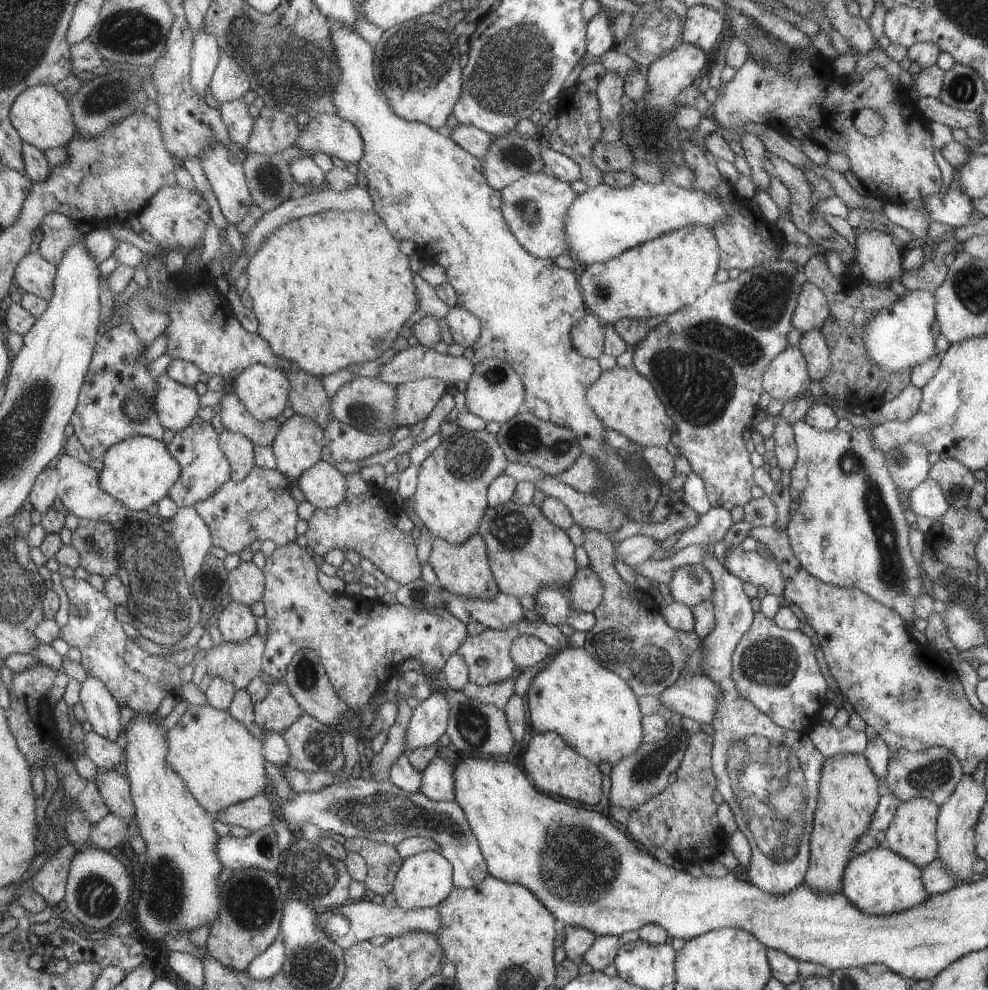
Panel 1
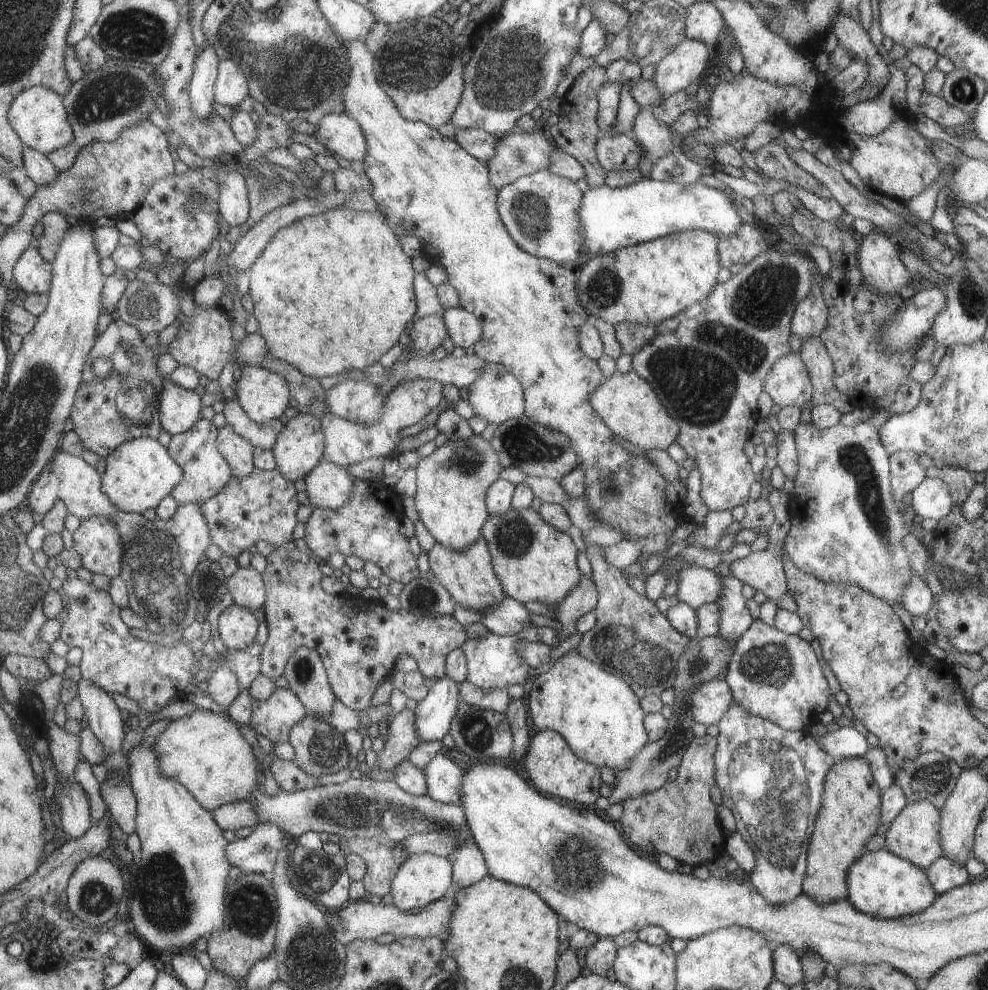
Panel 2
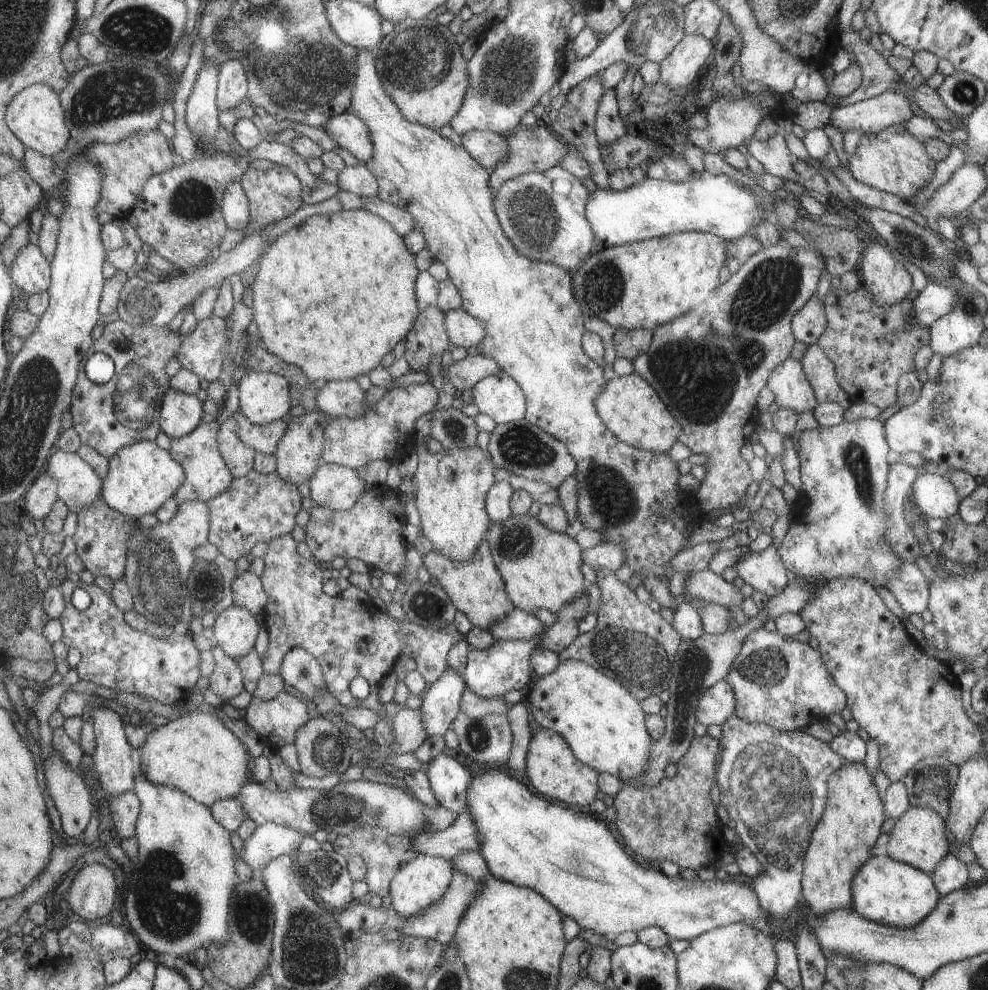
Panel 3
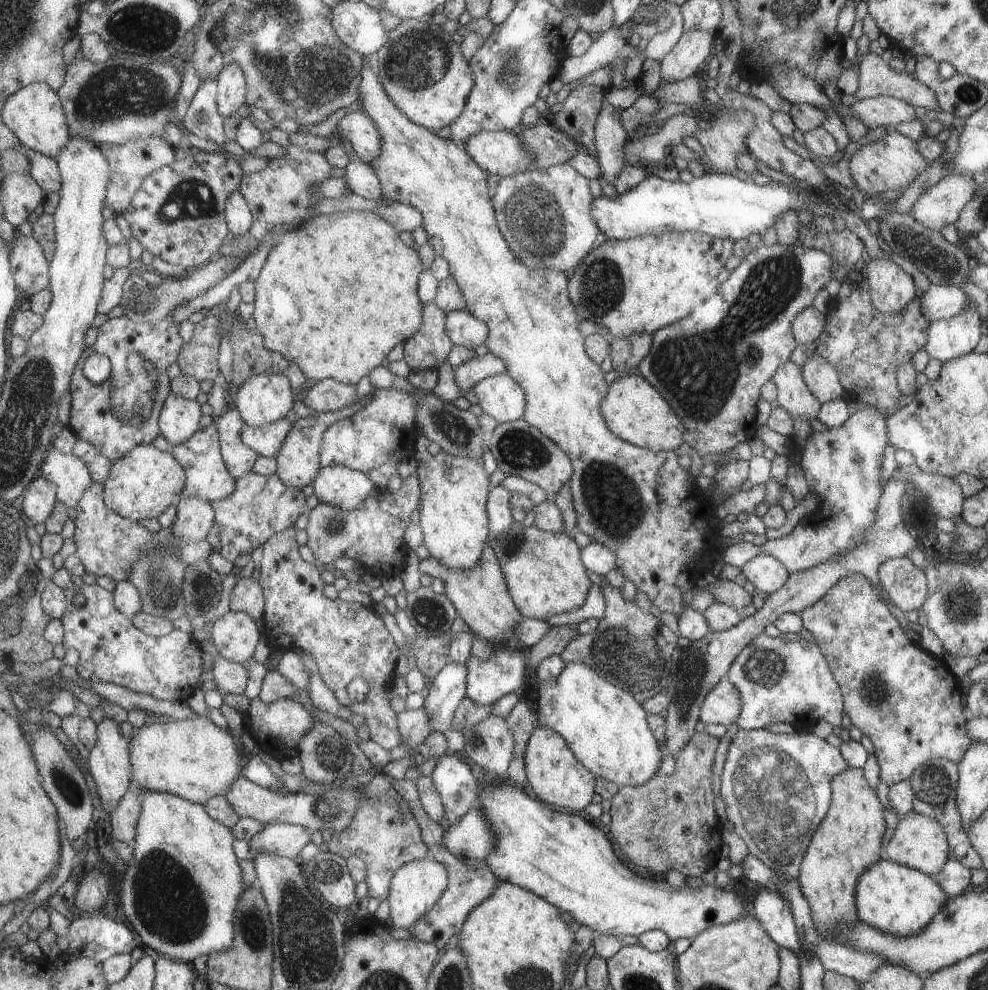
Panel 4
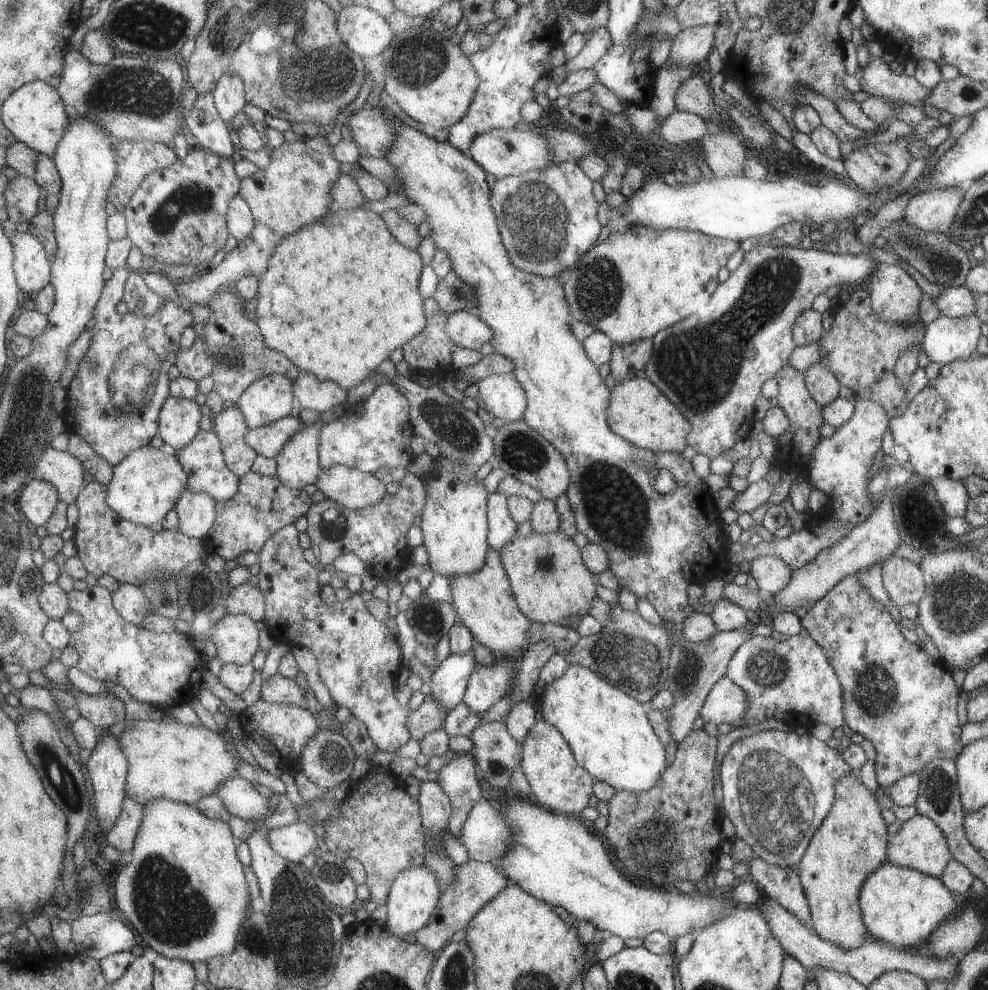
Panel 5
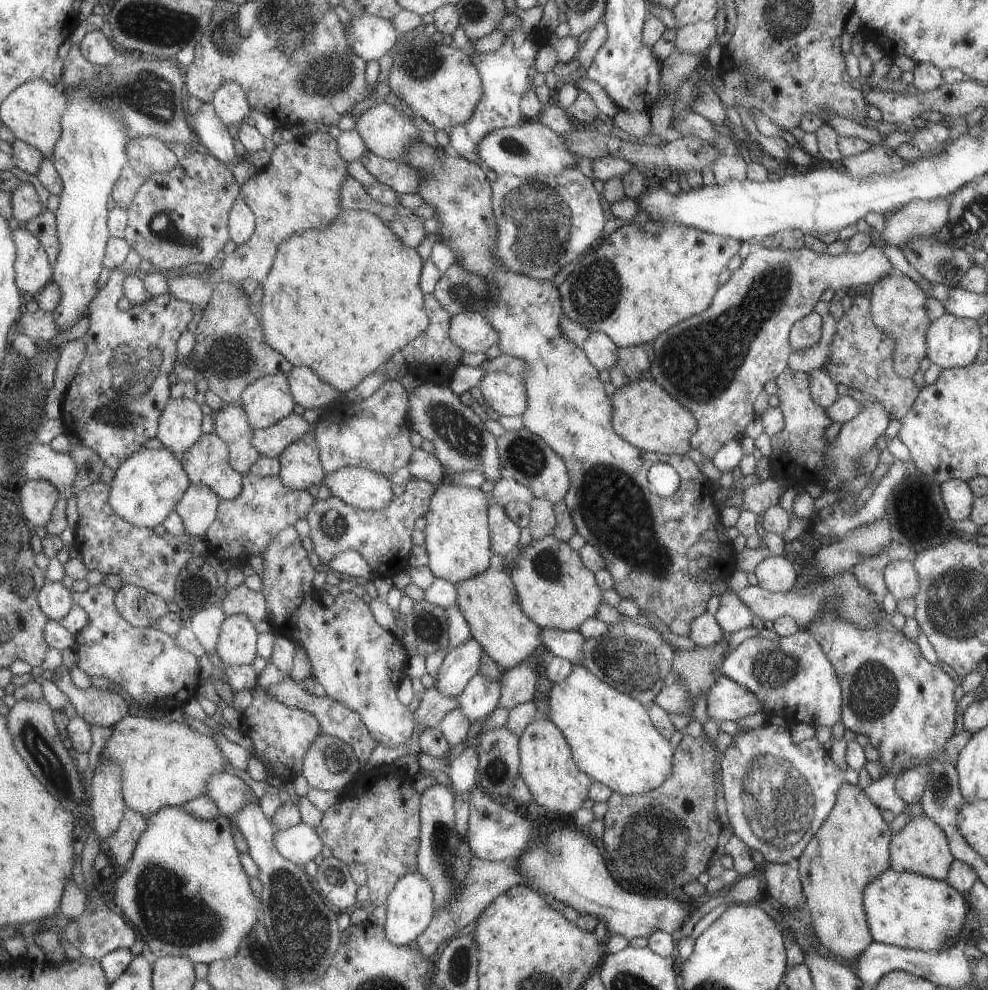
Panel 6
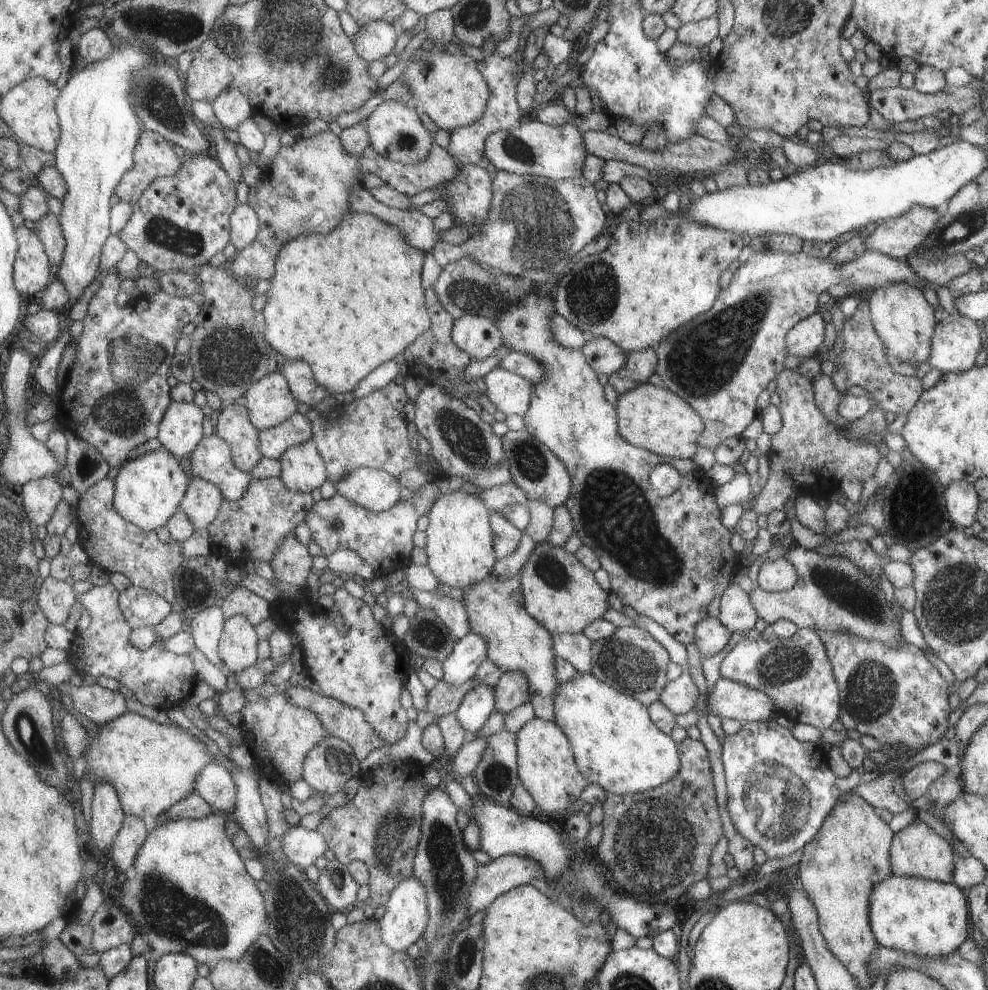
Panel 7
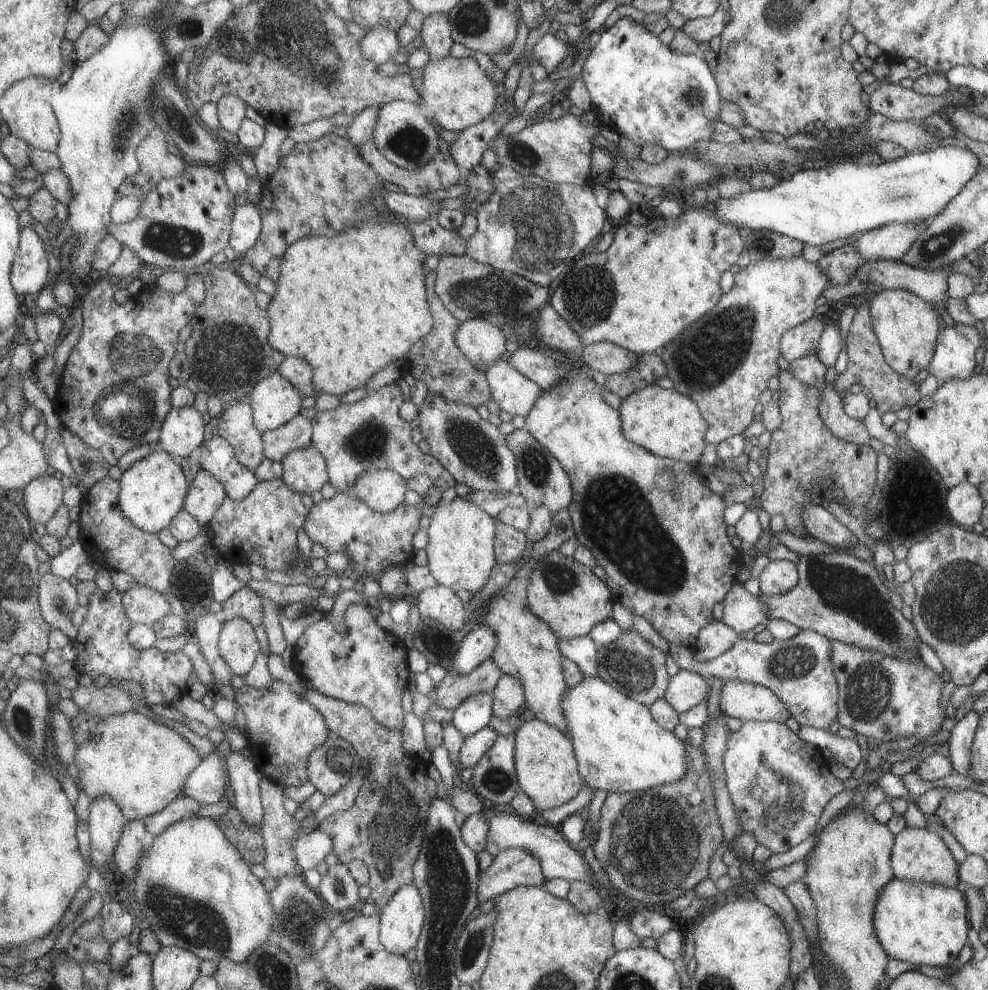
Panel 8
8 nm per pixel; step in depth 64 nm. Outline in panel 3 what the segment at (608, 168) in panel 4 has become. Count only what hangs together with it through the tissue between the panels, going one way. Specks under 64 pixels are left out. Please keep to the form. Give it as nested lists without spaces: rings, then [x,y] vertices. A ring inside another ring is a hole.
[[[614,88],[603,90],[595,115],[595,136],[598,144],[600,146],[611,145],[611,142],[619,140],[629,131],[625,128],[625,124],[623,124],[617,111]]]

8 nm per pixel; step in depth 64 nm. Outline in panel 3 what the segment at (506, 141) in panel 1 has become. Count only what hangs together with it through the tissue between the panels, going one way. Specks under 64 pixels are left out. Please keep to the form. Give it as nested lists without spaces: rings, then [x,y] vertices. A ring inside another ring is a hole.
[[[541,121],[534,126],[518,127],[506,135],[507,158],[488,172],[489,186],[493,192],[509,178],[530,172],[543,172],[543,170],[557,165],[559,158],[563,158],[567,154],[571,145],[561,142],[561,138],[555,136],[550,130],[545,121]]]

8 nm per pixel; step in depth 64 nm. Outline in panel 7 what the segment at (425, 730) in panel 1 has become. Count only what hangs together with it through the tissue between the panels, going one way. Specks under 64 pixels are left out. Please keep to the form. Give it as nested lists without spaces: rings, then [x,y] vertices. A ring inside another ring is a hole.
[[[469,632],[456,640],[449,656],[441,662],[441,680],[451,686],[461,686],[475,674],[479,663],[486,657],[486,650],[487,644],[479,634]]]

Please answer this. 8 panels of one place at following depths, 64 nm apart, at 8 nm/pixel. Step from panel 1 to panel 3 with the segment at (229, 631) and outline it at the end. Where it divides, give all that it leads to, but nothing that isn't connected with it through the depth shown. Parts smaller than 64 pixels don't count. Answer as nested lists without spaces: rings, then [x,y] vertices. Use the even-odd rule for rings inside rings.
[[[232,604],[224,608],[214,618],[207,633],[213,644],[217,644],[229,658],[243,658],[255,644],[257,622],[249,610],[237,608]]]

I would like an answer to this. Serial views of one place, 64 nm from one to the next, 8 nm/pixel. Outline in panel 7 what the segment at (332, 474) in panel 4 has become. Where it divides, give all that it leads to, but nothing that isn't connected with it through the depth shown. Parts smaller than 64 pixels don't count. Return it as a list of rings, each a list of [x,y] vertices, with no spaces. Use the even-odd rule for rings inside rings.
[[[361,467],[333,484],[335,492],[373,512],[389,510],[399,498],[399,482],[388,472]]]

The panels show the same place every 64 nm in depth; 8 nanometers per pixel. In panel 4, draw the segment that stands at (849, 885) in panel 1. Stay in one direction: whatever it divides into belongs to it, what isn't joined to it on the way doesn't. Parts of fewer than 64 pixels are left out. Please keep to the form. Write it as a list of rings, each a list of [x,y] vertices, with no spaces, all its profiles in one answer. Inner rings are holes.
[[[885,859],[875,862],[861,874],[860,880],[857,880],[857,918],[883,934],[887,932],[889,936],[905,938],[919,934],[945,906],[945,902],[947,896],[934,876]]]

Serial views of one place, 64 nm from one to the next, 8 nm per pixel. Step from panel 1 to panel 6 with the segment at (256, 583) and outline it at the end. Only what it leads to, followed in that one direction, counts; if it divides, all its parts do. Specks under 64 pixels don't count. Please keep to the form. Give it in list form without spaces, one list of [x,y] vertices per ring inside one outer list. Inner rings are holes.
[[[241,583],[224,594],[222,611],[225,617],[243,613],[257,623],[266,618],[265,598],[260,591],[253,591]]]

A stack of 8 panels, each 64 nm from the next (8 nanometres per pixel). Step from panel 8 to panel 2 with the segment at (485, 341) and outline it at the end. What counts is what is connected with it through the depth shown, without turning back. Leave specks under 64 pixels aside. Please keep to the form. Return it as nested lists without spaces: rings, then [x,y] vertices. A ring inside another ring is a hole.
[[[459,306],[445,309],[442,316],[446,333],[455,347],[466,350],[481,338],[483,326],[478,317]]]

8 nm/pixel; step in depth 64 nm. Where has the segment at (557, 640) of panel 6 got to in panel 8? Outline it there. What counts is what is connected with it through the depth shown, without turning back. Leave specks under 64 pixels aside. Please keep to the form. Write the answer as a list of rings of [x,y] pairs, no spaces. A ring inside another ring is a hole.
[[[588,634],[559,640],[557,646],[559,646],[562,658],[571,660],[584,677],[597,674],[597,648],[599,644],[593,642]]]

